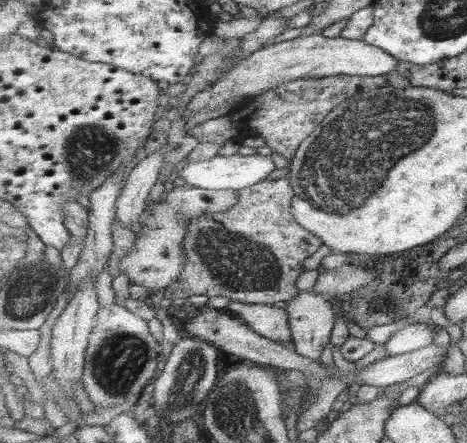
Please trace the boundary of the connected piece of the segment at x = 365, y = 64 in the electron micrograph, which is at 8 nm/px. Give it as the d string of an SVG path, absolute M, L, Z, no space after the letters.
M322 34L301 35L295 40L272 44L246 57L242 64L228 70L218 82L208 84L188 103L184 118L190 118L198 110L211 110L232 106L245 95L255 96L262 90L271 90L285 82L306 78L326 79L338 75L382 76L392 74L400 62L381 47L371 46L363 40L349 38L326 38Z

